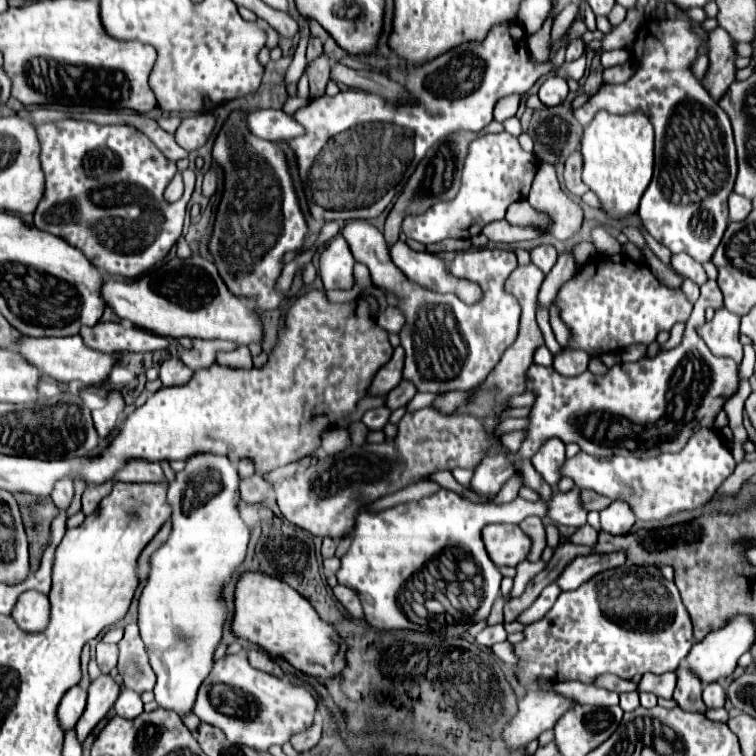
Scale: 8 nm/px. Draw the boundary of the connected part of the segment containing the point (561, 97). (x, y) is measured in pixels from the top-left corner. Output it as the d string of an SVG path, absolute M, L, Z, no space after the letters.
M548 76L538 88L538 98L546 106L558 106L566 100L566 96L568 96L568 84L560 76Z

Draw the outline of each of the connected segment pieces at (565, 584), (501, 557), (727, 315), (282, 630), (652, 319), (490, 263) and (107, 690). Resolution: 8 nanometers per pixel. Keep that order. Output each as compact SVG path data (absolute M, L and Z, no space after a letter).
M610 552L610 554L588 554L574 558L564 572L558 576L556 584L560 590L574 590L578 584L584 584L590 580L590 576L596 576L598 572L606 568L616 568L626 562L626 552Z
M489 524L482 530L482 538L496 566L518 566L528 558L532 548L532 538L518 525Z
M722 306L716 310L710 322L698 328L698 334L704 338L704 342L716 356L728 356L740 364L742 344L738 340L740 336L738 330L740 330L740 316Z
M258 572L240 576L234 594L234 622L232 630L238 638L262 646L266 652L282 656L296 670L318 680L330 680L342 674L346 666L346 640L334 632L326 620L320 618L316 608L282 580Z
M622 254L614 256L596 256L582 266L578 276L570 278L558 292L556 304L560 306L560 318L570 330L570 340L566 348L584 350L590 356L600 356L604 352L618 352L632 344L650 346L660 330L670 330L676 322L686 322L694 304L684 296L680 288L664 286L646 264L638 264Z
M354 220L348 222L342 228L342 236L346 238L354 258L362 264L366 264L370 268L370 276L372 276L372 284L386 290L388 294L396 296L398 304L396 308L406 316L406 322L402 326L400 334L400 346L404 348L404 372L402 378L410 380L418 392L432 392L432 394L440 394L440 390L472 390L476 386L476 382L482 382L498 364L500 356L504 354L504 350L514 344L516 336L518 336L518 322L520 322L520 304L518 300L508 294L504 290L504 282L510 276L510 272L514 270L516 258L512 250L502 250L502 248L471 248L466 251L458 252L454 256L454 260L446 262L446 270L448 274L452 274L454 278L462 278L462 280L470 280L476 282L482 290L482 300L476 304L466 304L462 302L456 294L440 294L434 292L426 286L420 286L416 282L410 282L390 260L388 256L388 244L382 232L378 232L372 224L362 222L362 220Z
M100 674L88 688L88 704L82 718L76 724L76 732L80 742L90 734L90 730L106 716L120 694L120 686L114 682L110 674Z

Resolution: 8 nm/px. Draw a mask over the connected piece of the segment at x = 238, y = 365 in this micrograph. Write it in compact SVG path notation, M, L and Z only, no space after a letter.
M238 346L232 352L218 352L216 356L218 364L228 366L228 368L236 368L236 370L250 370L252 368L252 356L248 346Z

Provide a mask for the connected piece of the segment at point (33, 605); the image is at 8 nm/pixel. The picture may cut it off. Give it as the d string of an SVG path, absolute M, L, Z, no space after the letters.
M36 590L24 592L18 598L18 604L14 606L14 612L12 612L12 618L26 632L42 632L42 628L46 628L48 616L50 616L48 596Z

